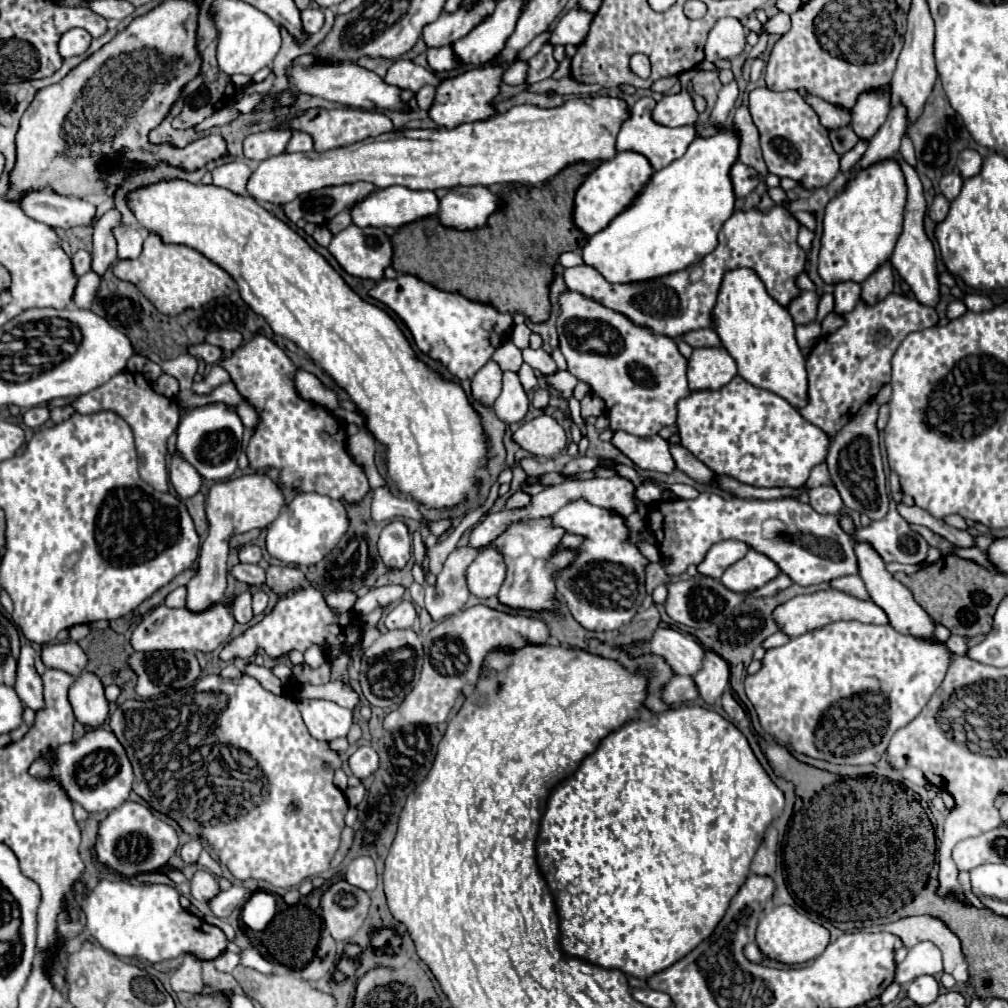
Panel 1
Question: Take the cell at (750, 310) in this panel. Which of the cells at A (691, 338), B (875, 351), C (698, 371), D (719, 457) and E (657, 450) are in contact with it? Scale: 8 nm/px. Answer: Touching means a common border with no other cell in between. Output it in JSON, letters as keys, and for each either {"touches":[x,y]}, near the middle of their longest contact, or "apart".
{"A":{"touches":[718,337]},"B":{"touches":[807,384]},"C":{"touches":[732,358]},"D":{"touches":[769,391]},"E":"apart"}

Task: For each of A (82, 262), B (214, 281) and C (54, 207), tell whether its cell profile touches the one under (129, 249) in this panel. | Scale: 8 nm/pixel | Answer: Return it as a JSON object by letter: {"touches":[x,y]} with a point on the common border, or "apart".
{"A":"apart","B":{"touches":[135,257]},"C":"apart"}

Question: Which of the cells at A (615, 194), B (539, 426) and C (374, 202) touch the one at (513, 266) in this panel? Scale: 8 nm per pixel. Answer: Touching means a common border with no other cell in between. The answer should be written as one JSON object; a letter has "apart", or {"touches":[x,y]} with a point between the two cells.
{"A":{"touches":[573,206]},"B":"apart","C":{"touches":[416,221]}}

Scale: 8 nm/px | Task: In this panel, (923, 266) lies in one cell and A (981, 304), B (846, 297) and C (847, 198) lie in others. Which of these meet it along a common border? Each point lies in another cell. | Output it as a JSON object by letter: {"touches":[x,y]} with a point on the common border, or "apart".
{"A":"apart","B":"apart","C":{"touches":[904,206]}}

